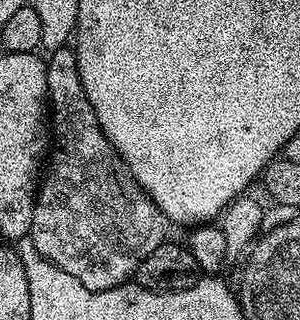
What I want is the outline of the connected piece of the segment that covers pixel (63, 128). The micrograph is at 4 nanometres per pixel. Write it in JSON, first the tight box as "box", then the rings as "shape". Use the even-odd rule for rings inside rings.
{"box":[29,98,168,290],"shape":[[[76,98],[61,99],[59,107],[55,110],[55,147],[52,150],[50,147],[49,157],[45,162],[45,173],[42,175],[41,185],[37,190],[29,237],[31,243],[37,248],[37,252],[41,252],[41,256],[45,256],[57,268],[69,272],[69,276],[73,276],[84,288],[87,290],[108,290],[126,283],[134,275],[136,268],[142,266],[145,256],[149,252],[153,252],[153,248],[157,248],[168,237],[166,230],[168,227],[165,225],[164,216],[157,208],[155,201],[140,188],[137,179],[131,175],[129,168],[123,163],[123,159],[119,157],[119,154],[113,148],[113,144],[105,136],[105,132],[99,126],[97,116],[90,110],[86,101]]]}

